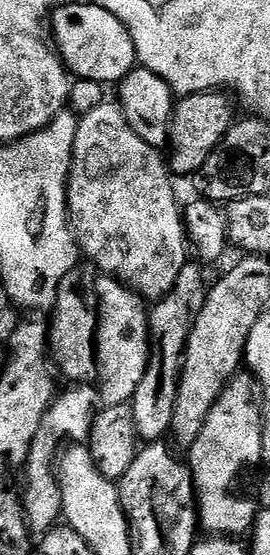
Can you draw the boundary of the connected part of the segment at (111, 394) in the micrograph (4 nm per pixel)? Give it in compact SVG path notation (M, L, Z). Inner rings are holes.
M104 277L102 284L95 288L96 302L96 367L97 392L100 401L106 406L119 405L132 398L141 382L149 362L148 311L142 297L127 285L122 285L114 277Z

